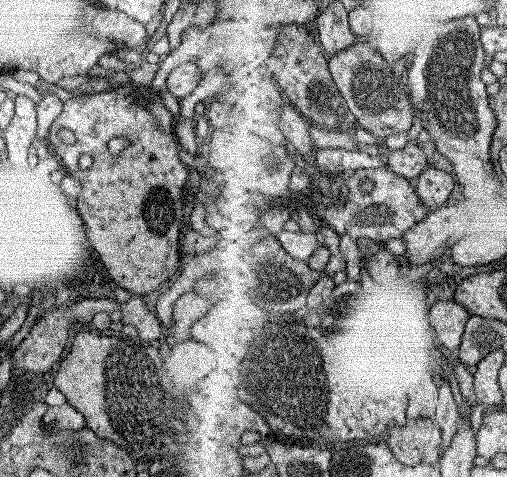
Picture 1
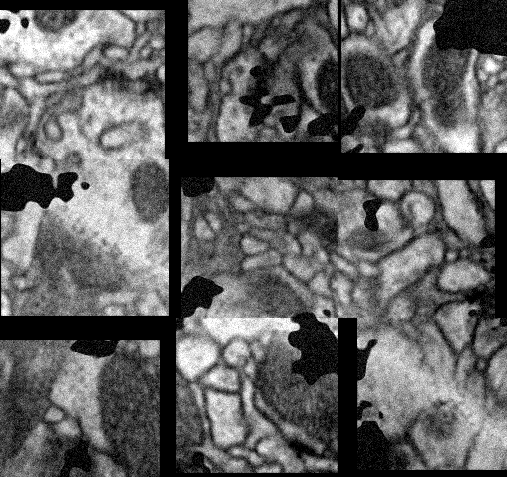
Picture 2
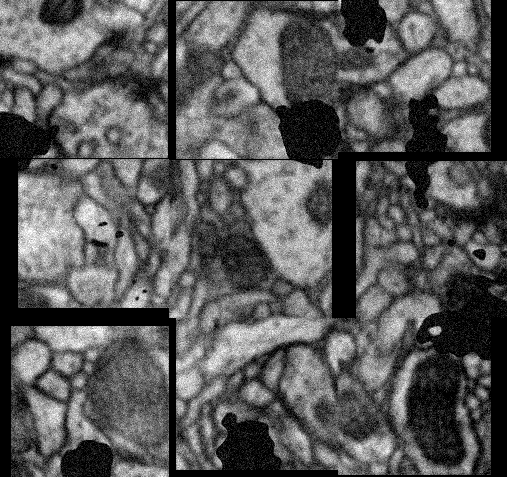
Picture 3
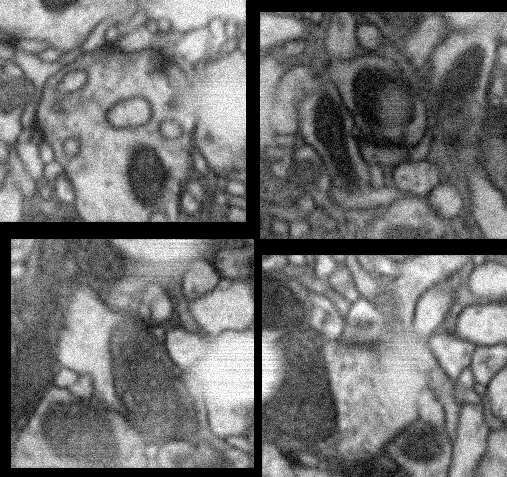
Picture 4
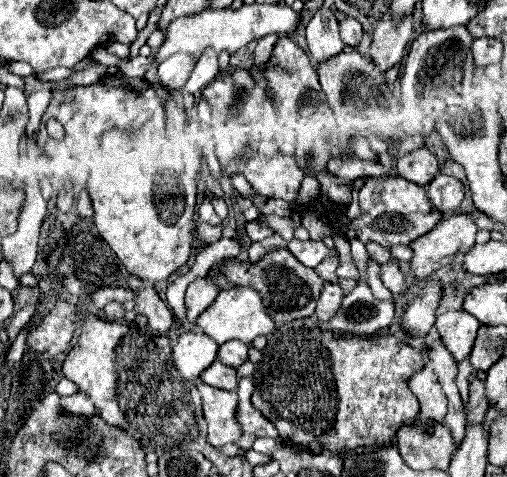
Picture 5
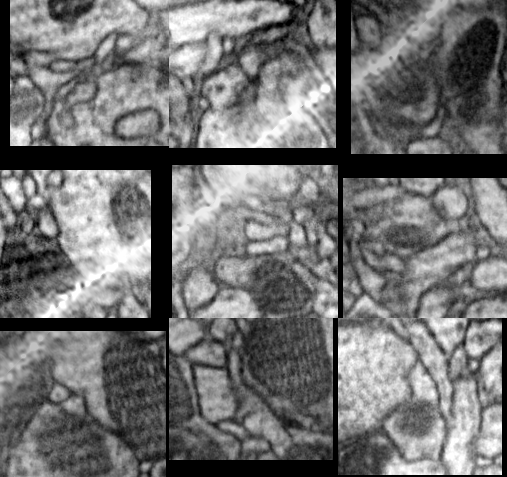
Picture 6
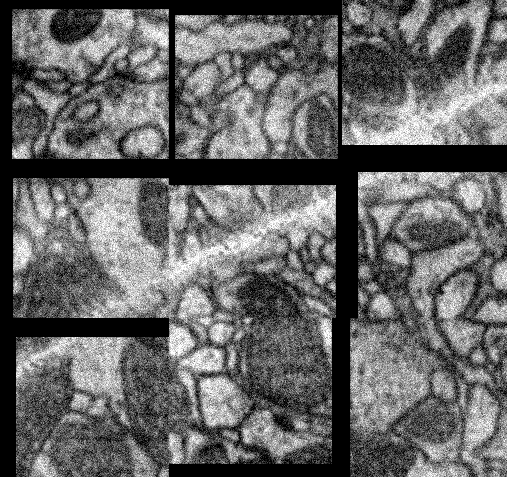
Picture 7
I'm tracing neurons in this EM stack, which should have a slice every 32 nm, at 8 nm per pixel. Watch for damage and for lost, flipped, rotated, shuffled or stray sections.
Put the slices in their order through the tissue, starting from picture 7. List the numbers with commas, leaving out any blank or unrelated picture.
7, 4, 6, 2, 5, 1, 3

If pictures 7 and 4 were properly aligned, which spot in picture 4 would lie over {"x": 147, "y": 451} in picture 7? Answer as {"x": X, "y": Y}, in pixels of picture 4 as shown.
{"x": 133, "y": 427}

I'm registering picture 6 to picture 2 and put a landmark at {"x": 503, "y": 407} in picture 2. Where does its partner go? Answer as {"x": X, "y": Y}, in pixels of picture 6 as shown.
{"x": 496, "y": 407}

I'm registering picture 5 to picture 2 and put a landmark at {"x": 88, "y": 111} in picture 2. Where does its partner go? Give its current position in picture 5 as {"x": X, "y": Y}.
{"x": 90, "y": 109}

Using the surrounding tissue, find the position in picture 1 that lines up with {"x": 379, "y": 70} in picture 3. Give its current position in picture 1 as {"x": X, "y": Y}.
{"x": 395, "y": 227}

